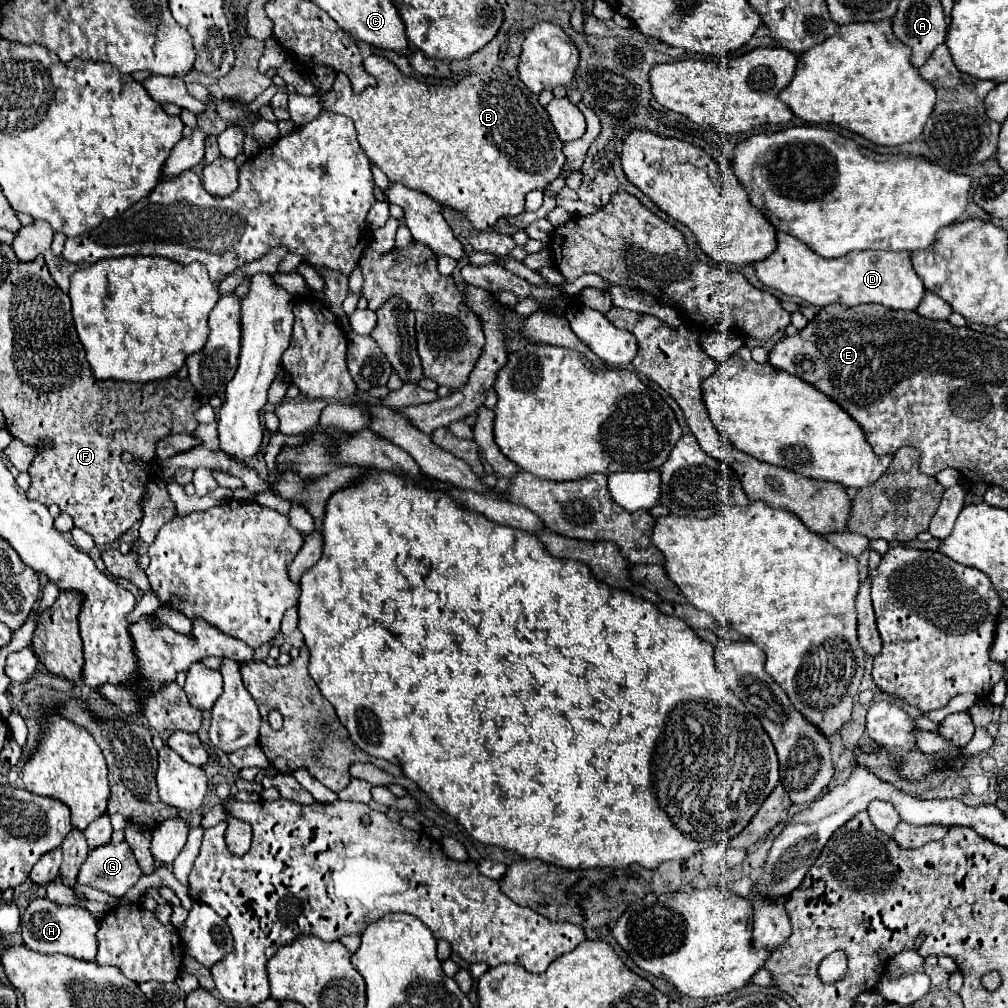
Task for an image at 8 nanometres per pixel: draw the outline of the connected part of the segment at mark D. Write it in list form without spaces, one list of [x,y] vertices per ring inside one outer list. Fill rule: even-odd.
[[[778,233],[776,253],[766,261],[758,261],[754,267],[764,285],[782,291],[788,297],[800,297],[816,307],[832,303],[850,307],[860,303],[880,303],[890,309],[916,311],[926,293],[922,279],[912,269],[910,253],[906,251],[852,251],[838,259],[824,259],[788,233]]]

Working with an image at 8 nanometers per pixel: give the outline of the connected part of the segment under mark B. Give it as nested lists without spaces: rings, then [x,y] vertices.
[[[268,37],[264,45],[266,49],[260,57],[262,73],[266,73],[268,69],[276,69],[276,73],[288,85],[296,87],[300,95],[320,95],[326,111],[346,115],[354,121],[360,147],[364,149],[368,159],[376,163],[382,173],[386,173],[390,181],[422,191],[444,207],[462,211],[476,229],[484,231],[492,227],[500,217],[520,215],[526,205],[526,195],[534,189],[544,191],[554,179],[558,179],[562,165],[566,163],[566,155],[562,151],[564,143],[558,139],[546,109],[538,103],[538,95],[526,89],[520,79],[500,77],[490,71],[476,75],[472,73],[454,87],[434,87],[414,77],[402,75],[390,59],[382,55],[370,55],[364,59],[364,67],[370,75],[376,77],[374,87],[366,87],[364,91],[356,93],[348,77],[344,73],[338,73],[328,93],[317,93],[317,88],[310,80],[304,79],[292,69],[290,53],[276,45],[274,37]]]

